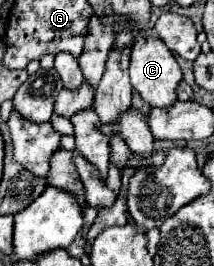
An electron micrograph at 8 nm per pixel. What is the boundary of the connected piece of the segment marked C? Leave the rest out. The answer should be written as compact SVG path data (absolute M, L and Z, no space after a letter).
M145 31L145 33L137 33L135 35L133 47L131 47L129 75L131 75L133 89L137 89L141 99L145 103L149 103L151 107L159 107L159 109L167 111L177 101L177 87L183 81L181 67L175 61L173 53L167 49L167 45L159 37L155 37L153 31Z

